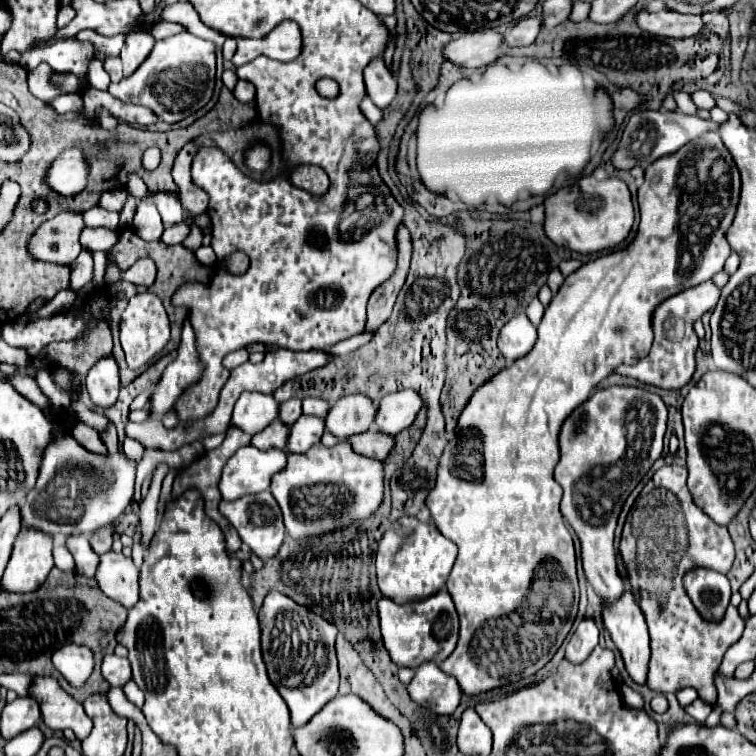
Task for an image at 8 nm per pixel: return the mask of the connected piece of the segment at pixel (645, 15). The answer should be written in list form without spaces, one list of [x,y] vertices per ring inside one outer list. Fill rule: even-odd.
[[[643,9],[637,15],[637,23],[641,29],[649,33],[663,37],[677,37],[677,39],[695,37],[705,27],[701,15],[683,15],[669,9],[661,9],[657,13],[649,13]]]

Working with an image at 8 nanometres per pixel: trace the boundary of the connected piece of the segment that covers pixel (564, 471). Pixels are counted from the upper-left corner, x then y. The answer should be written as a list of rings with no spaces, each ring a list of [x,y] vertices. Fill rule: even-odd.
[[[607,387],[597,389],[561,425],[561,459],[553,473],[565,491],[561,513],[581,541],[585,575],[603,603],[623,593],[623,581],[615,569],[613,533],[625,499],[661,457],[665,423],[667,407],[659,395],[639,387]]]

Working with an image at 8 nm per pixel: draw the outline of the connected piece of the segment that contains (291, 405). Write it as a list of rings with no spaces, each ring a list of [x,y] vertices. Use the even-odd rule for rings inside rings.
[[[289,399],[285,403],[281,403],[281,411],[279,411],[279,419],[287,425],[293,425],[299,417],[301,417],[301,399]]]

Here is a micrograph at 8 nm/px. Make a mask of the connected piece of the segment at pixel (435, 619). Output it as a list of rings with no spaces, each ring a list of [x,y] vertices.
[[[441,589],[439,593],[397,605],[389,597],[383,597],[379,601],[379,617],[381,617],[381,633],[383,633],[383,643],[387,645],[387,651],[391,653],[391,659],[399,667],[419,667],[425,661],[435,661],[441,663],[445,661],[455,645],[457,645],[457,633],[459,633],[459,617],[453,605],[453,599],[447,589]]]

